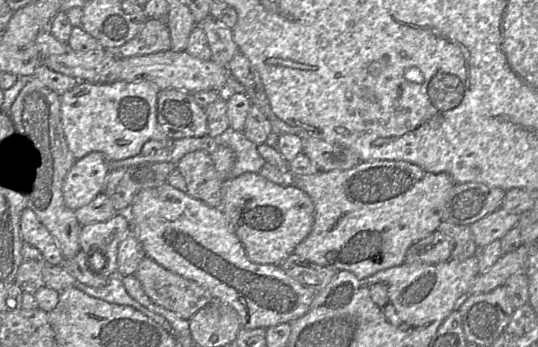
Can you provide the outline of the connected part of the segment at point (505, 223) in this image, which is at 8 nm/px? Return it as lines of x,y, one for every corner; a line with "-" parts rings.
501,208
471,224
470,230
478,248
483,248
495,240
500,240
520,219
520,215

